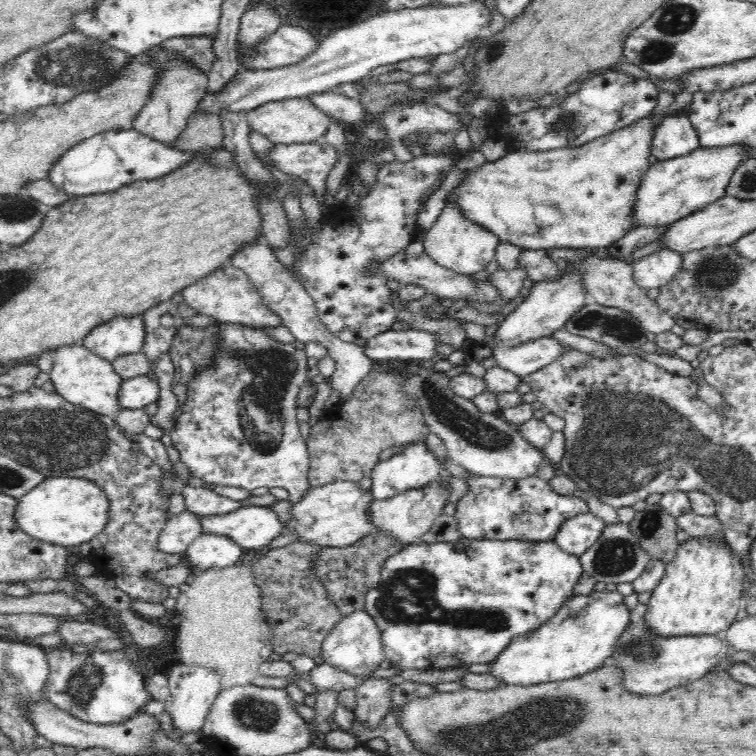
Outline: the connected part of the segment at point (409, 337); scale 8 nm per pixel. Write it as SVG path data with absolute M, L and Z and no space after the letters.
M398 326L368 339L363 347L366 355L374 362L387 360L416 363L438 358L438 344L442 344L442 341L436 333Z

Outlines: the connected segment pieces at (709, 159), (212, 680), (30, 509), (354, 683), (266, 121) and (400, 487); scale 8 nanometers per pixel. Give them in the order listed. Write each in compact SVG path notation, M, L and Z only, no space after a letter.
M718 146L718 148L694 150L691 154L658 161L648 168L636 194L634 204L634 227L668 226L680 218L700 212L712 202L726 196L726 188L736 172L736 168L748 160L749 146Z
M175 664L170 674L169 696L166 699L166 712L172 718L173 728L178 735L202 732L206 716L221 692L220 675L214 670L197 665Z
M45 477L17 499L15 521L31 538L75 549L102 532L108 522L109 508L107 494L86 478Z
M325 663L316 665L316 668L310 671L310 678L308 678L308 681L316 687L318 693L330 689L338 691L355 689L364 680L366 678L353 676Z
M309 97L270 101L254 110L246 111L246 118L251 130L260 132L275 144L287 145L316 142L322 134L325 134L333 121L311 102Z
M424 441L402 446L398 453L393 454L387 460L381 460L371 472L371 493L373 500L384 500L394 495L424 488L428 483L439 480L441 465L436 456L426 449Z

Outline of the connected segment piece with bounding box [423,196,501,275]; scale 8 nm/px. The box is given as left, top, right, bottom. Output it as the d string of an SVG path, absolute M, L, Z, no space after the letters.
M452 196L448 198L443 208L442 214L438 217L434 225L426 233L423 241L423 247L426 254L444 268L453 270L454 272L472 275L477 272L487 272L494 264L495 252L500 239L490 231L476 225L472 221L468 221L458 205L452 201Z

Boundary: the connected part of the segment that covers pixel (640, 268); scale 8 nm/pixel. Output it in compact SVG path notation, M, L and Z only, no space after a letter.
M660 249L632 263L633 279L646 290L669 284L680 272L683 255Z

